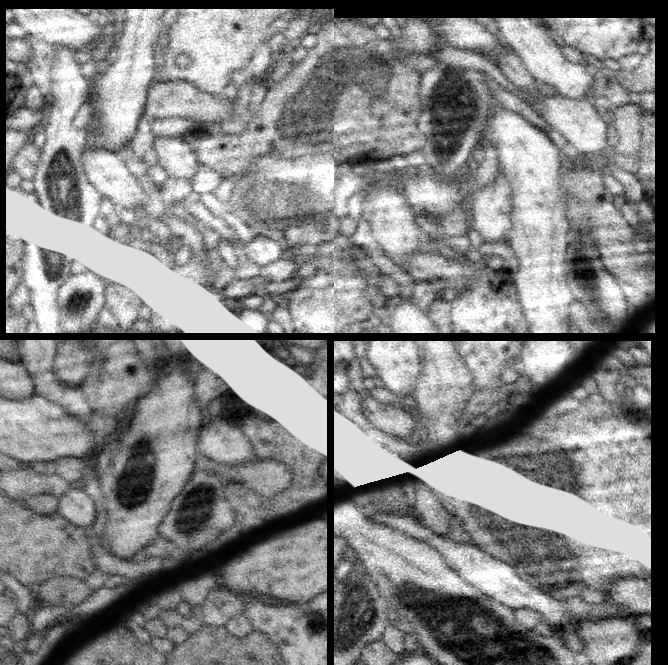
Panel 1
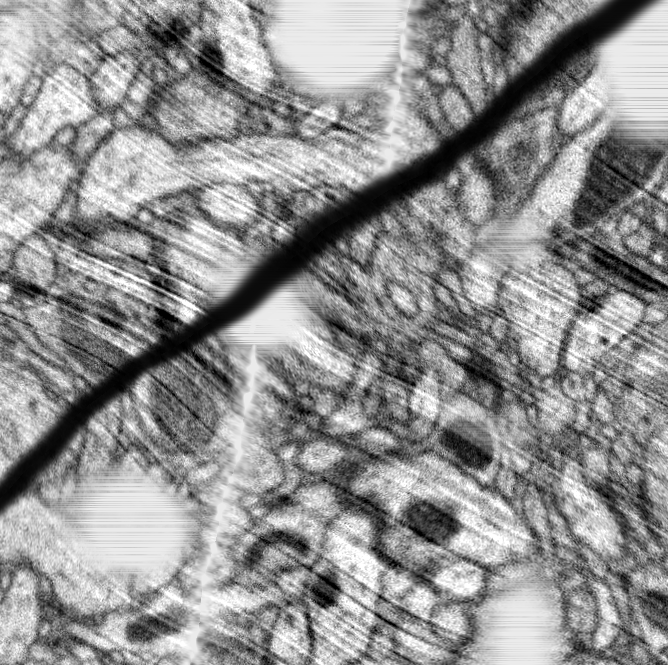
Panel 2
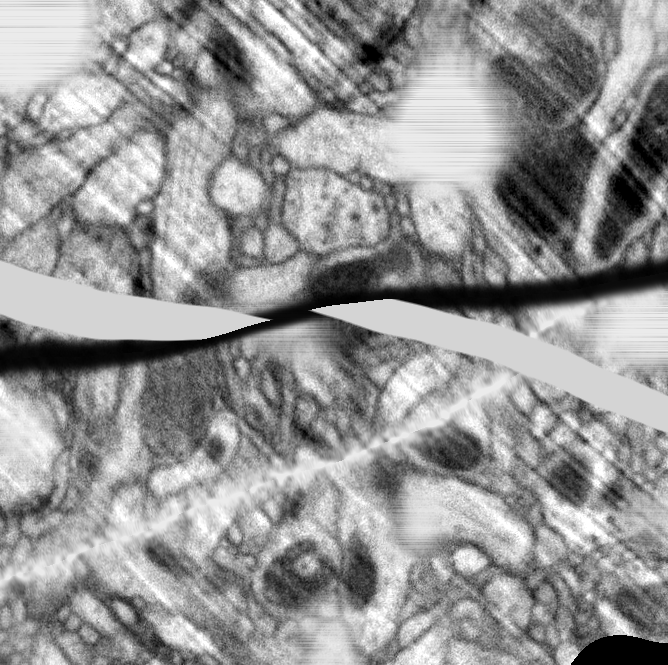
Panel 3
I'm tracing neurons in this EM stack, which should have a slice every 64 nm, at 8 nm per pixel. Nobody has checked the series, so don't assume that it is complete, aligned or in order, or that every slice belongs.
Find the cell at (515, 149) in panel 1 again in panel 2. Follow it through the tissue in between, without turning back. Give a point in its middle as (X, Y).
(133, 167)

